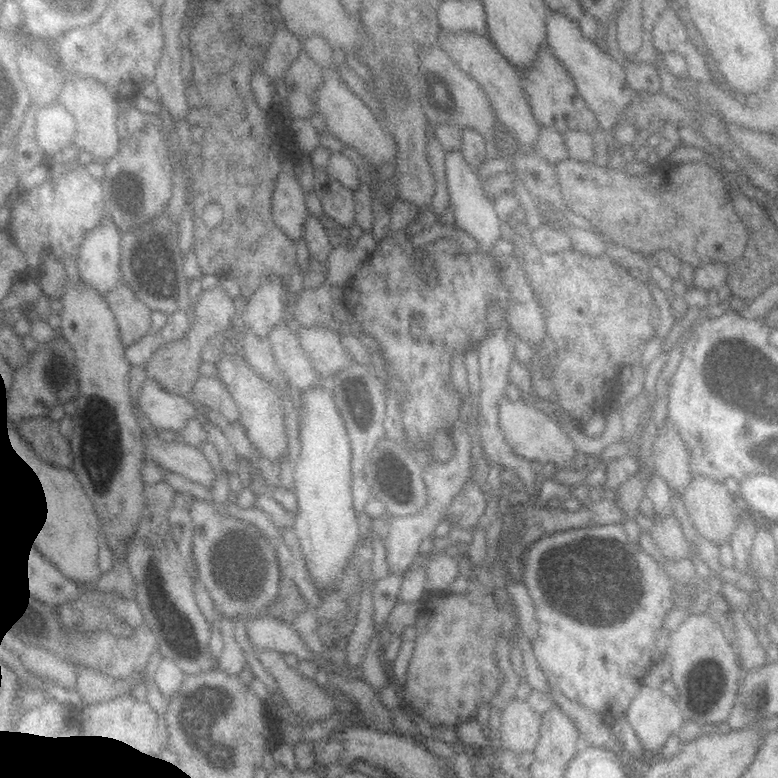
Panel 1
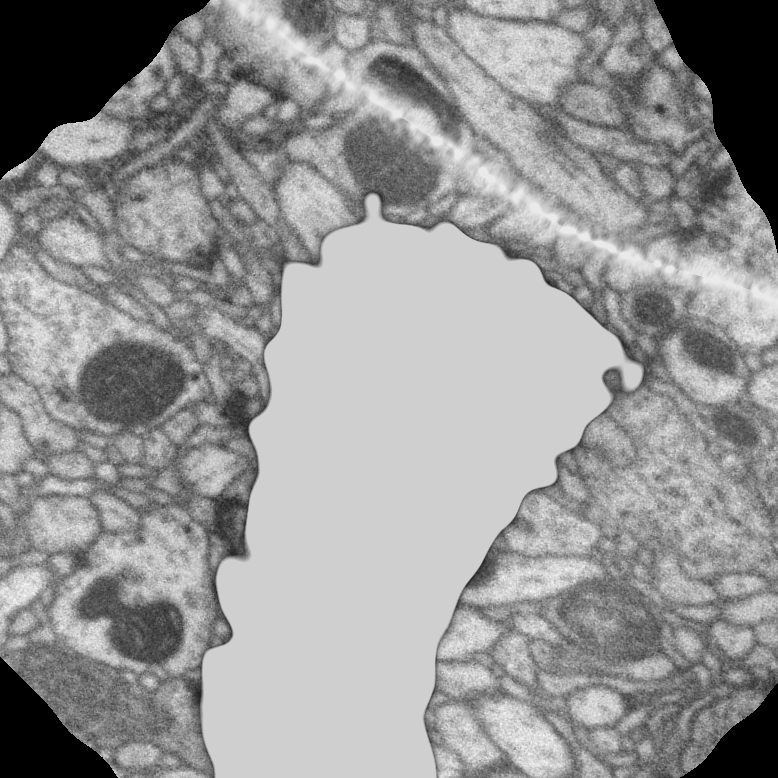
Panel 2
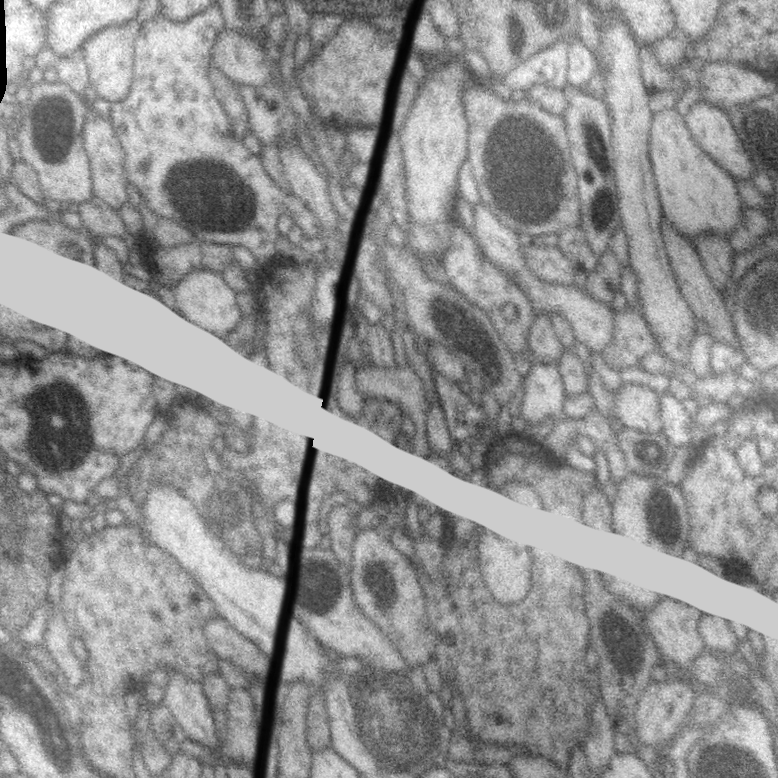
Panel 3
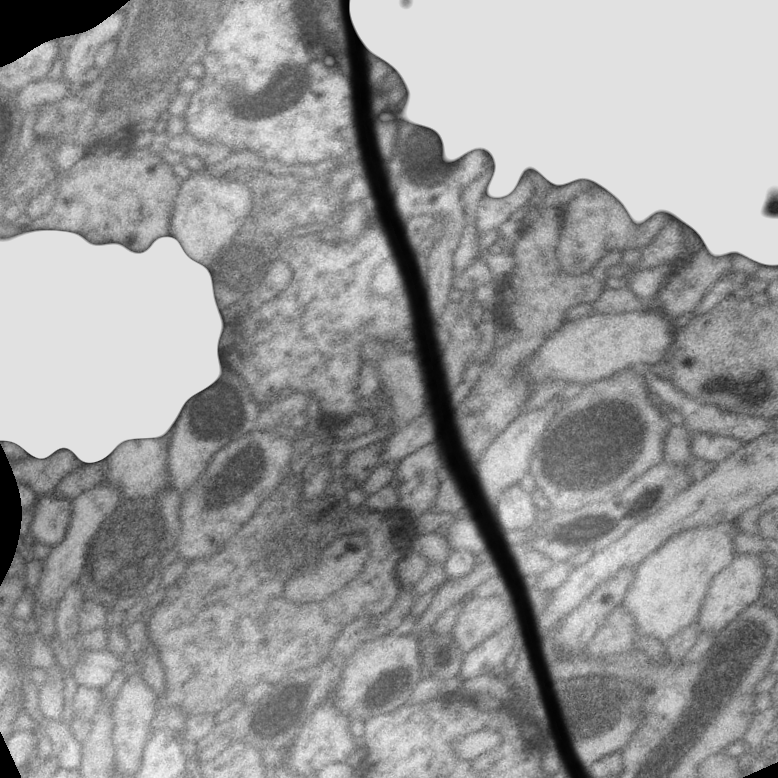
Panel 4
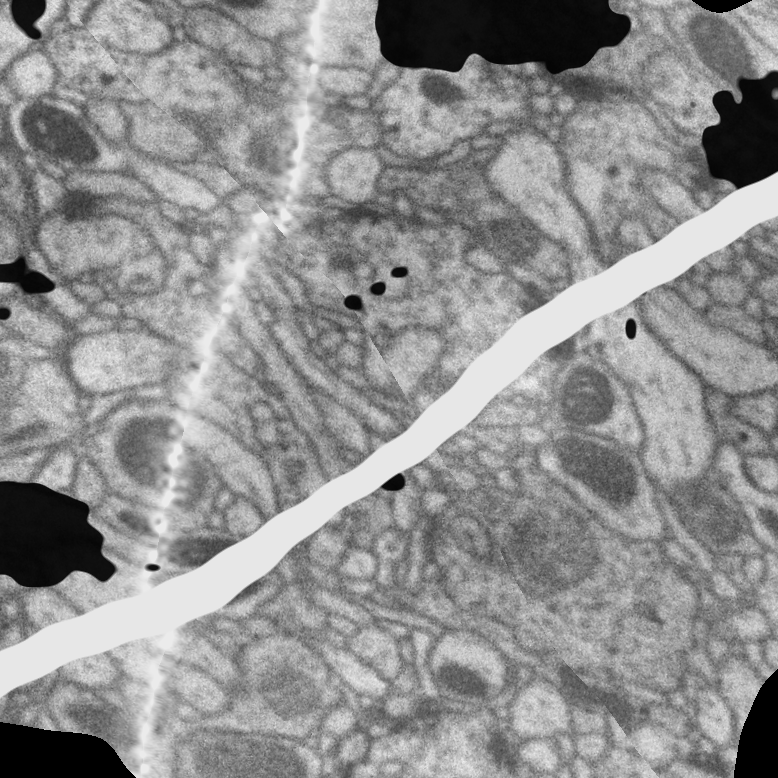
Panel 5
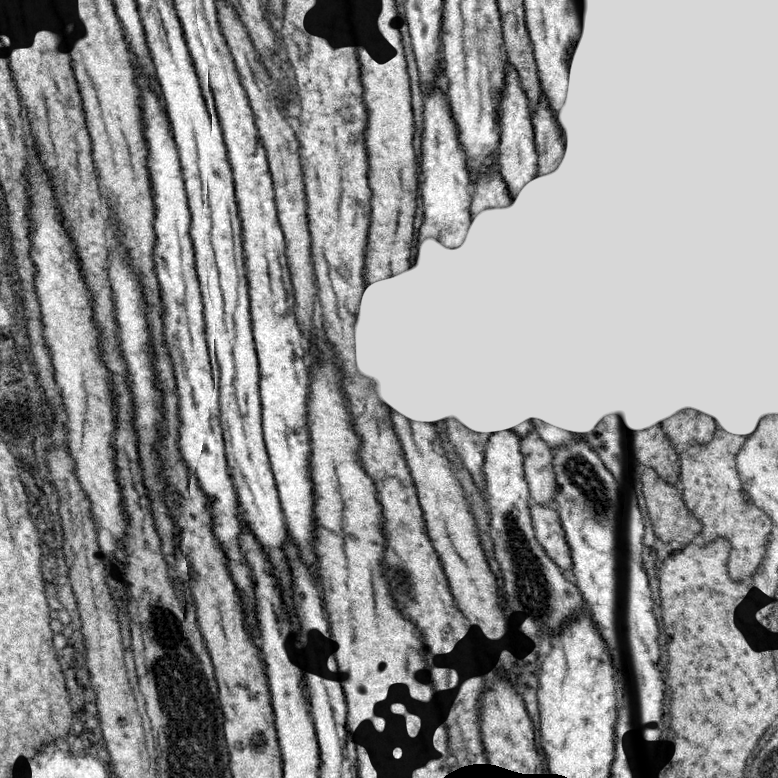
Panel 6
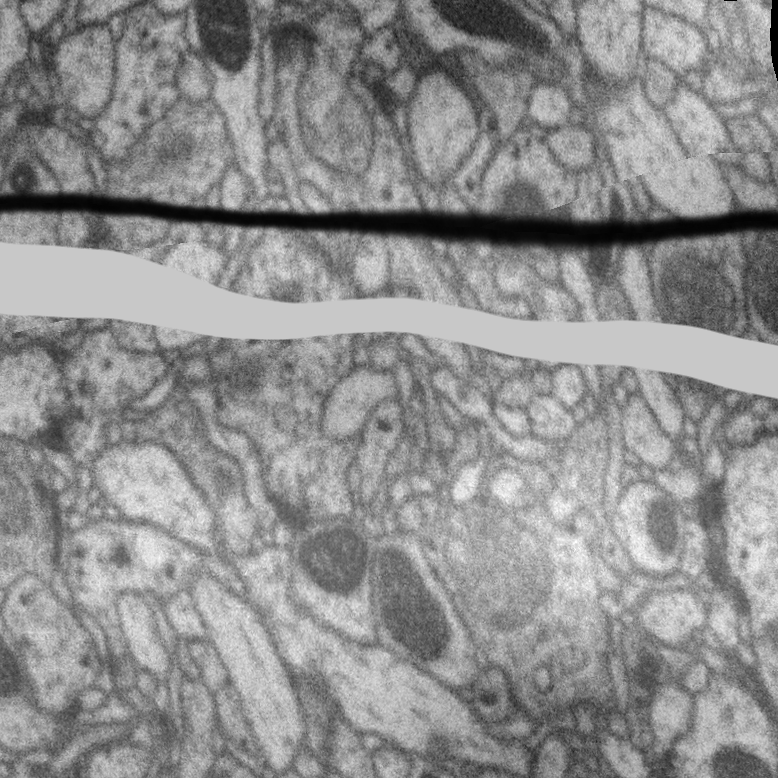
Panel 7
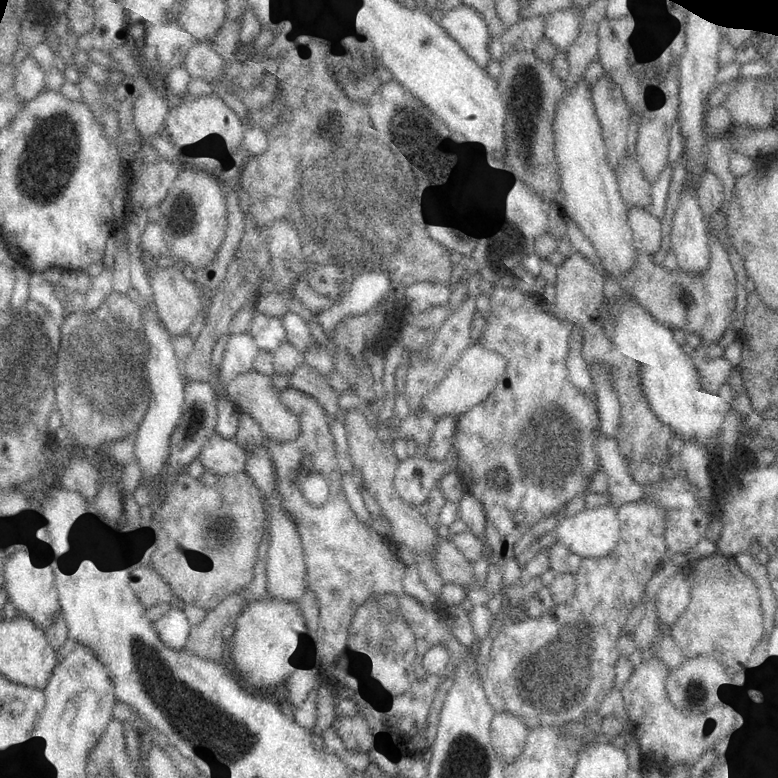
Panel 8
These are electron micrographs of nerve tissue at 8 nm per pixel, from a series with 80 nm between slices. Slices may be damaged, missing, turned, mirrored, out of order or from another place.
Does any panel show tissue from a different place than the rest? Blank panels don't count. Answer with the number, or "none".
6

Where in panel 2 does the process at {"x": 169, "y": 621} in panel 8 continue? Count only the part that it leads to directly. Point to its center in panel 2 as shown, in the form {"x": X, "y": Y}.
{"x": 354, "y": 32}

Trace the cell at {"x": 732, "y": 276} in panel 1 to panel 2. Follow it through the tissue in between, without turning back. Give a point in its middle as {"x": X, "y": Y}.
{"x": 91, "y": 701}

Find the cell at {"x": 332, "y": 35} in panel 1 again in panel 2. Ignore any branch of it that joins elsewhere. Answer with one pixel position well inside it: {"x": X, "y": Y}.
{"x": 753, "y": 610}

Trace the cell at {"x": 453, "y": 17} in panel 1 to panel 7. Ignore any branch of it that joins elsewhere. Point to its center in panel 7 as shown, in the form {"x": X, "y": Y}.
{"x": 394, "y": 768}

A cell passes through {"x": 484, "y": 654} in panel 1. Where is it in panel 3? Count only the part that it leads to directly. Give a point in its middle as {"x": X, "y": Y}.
{"x": 348, "y": 80}

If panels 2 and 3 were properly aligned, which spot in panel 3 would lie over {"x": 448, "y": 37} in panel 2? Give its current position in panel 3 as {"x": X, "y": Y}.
{"x": 651, "y": 135}

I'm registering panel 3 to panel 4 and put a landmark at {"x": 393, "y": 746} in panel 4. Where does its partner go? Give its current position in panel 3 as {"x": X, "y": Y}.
{"x": 718, "y": 526}

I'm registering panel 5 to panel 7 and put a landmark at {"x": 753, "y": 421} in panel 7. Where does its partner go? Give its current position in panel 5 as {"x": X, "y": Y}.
{"x": 343, "y": 761}

